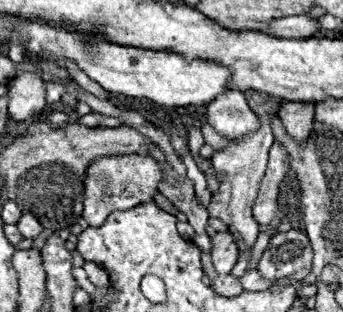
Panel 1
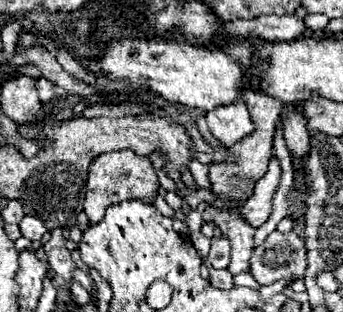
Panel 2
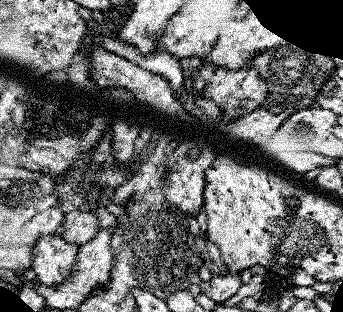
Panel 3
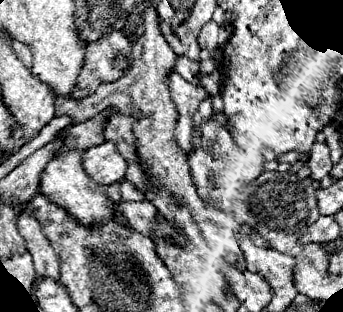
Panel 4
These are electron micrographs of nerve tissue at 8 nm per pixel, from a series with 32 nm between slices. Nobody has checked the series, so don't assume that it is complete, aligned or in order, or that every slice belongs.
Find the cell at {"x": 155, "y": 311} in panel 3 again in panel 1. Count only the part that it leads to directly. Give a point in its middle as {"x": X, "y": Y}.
{"x": 11, "y": 214}

